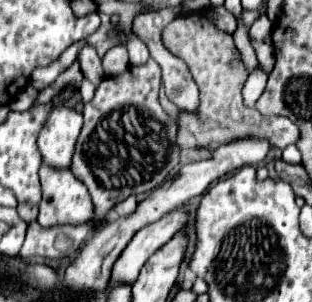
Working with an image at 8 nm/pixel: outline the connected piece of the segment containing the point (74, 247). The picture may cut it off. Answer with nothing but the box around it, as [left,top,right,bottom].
[22,59,180,259]

